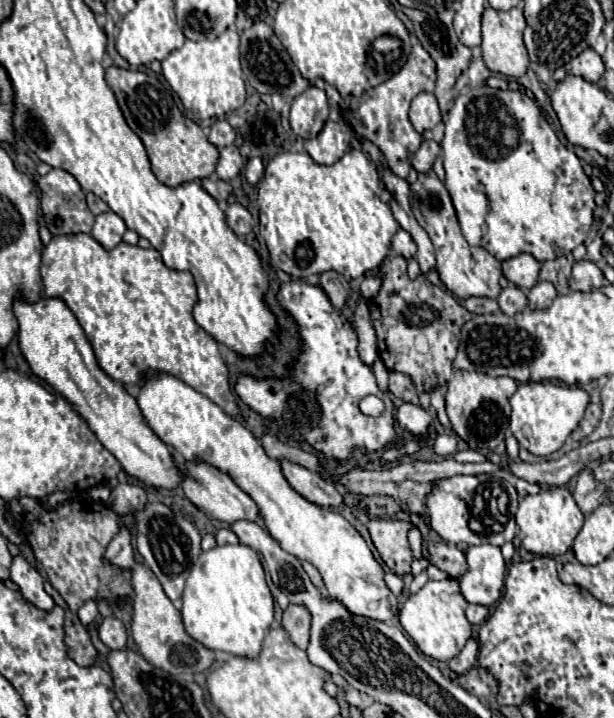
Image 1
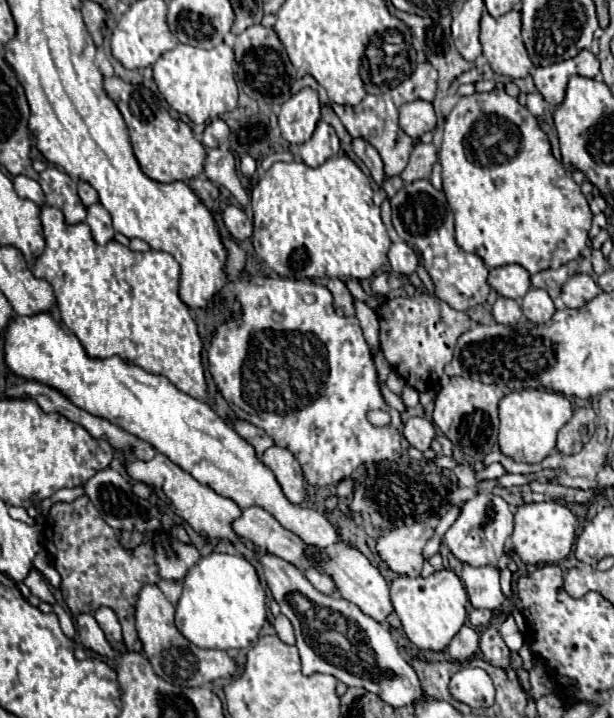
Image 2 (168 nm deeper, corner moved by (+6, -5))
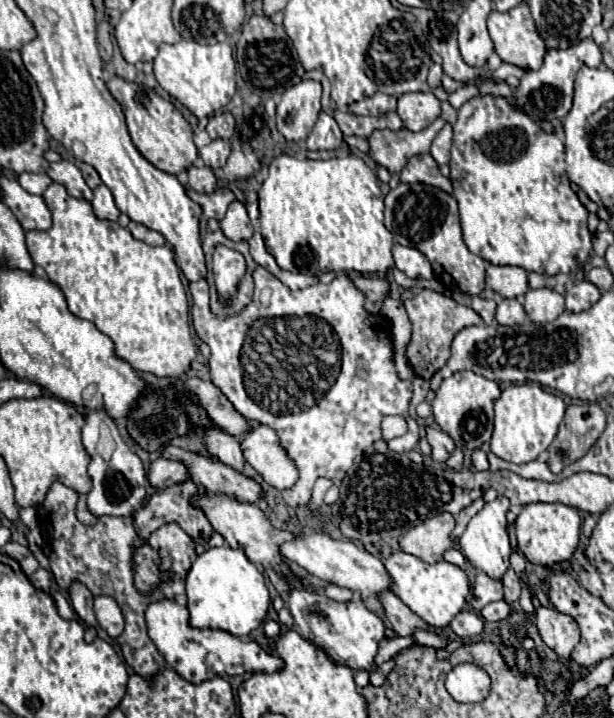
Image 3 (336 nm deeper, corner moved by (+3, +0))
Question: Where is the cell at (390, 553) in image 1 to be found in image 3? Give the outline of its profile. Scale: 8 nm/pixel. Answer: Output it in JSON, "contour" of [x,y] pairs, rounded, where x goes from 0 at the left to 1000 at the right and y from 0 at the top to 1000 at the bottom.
{"contour":[[[715,714],[699,726],[666,737],[660,748],[653,748],[653,765],[673,770],[692,784],[721,781],[721,770],[735,762],[735,742],[741,737],[741,720],[735,714]]]}

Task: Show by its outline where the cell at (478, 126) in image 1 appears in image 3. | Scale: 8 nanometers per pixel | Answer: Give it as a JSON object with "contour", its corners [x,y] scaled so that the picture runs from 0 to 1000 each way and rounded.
{"contour":[[[770,135],[751,152],[738,174],[735,208],[738,274],[748,283],[751,319],[767,352],[803,369],[839,369],[884,383],[930,380],[950,372],[963,352],[956,291],[927,260],[920,241],[920,205],[901,185],[888,185],[849,152],[819,135]]]}

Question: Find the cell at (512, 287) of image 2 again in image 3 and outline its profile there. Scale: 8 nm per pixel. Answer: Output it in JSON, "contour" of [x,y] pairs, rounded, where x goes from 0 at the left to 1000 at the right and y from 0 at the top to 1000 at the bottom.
{"contour":[[[793,369],[793,397],[813,408],[816,414],[845,414],[855,411],[858,397],[858,377],[849,372],[809,372]]]}

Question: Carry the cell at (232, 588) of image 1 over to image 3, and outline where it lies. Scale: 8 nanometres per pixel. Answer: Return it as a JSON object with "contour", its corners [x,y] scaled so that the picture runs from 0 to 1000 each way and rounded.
{"contour":[[[340,762],[321,773],[301,804],[305,815],[305,848],[311,854],[311,870],[324,876],[366,876],[383,887],[399,887],[419,876],[438,848],[438,823],[425,795],[402,779],[396,765]]]}

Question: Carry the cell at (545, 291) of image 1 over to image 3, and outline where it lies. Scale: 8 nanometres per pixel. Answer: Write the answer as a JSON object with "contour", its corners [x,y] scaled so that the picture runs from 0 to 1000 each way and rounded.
{"contour":[[[862,403],[852,425],[862,444],[871,450],[897,450],[920,433],[917,411],[897,403]]]}

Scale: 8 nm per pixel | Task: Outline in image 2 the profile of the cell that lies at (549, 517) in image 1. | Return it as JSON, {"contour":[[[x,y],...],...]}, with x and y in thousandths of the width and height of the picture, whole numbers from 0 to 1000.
{"contour":[[[863,699],[844,705],[837,716],[834,760],[853,786],[902,786],[925,774],[938,749],[938,719],[912,699]]]}

